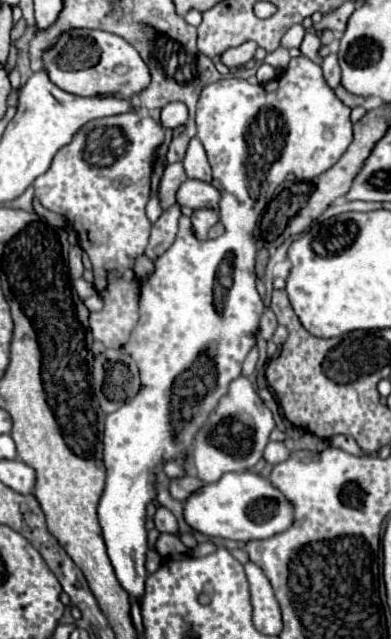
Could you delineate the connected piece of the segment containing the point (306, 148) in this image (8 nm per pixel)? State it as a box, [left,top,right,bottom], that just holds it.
[97,55,353,599]

